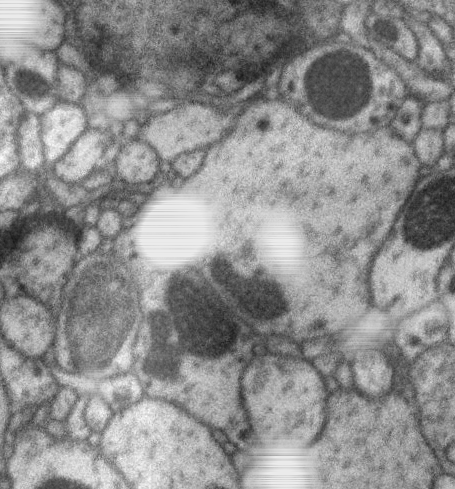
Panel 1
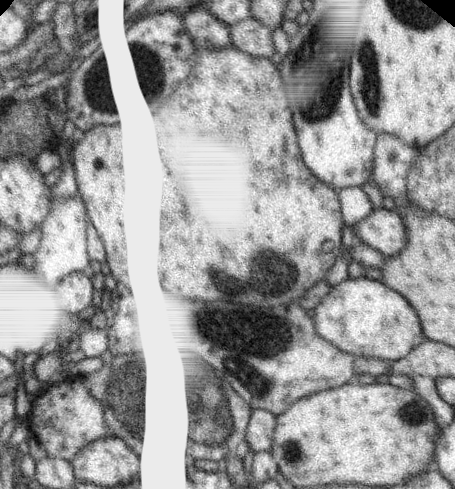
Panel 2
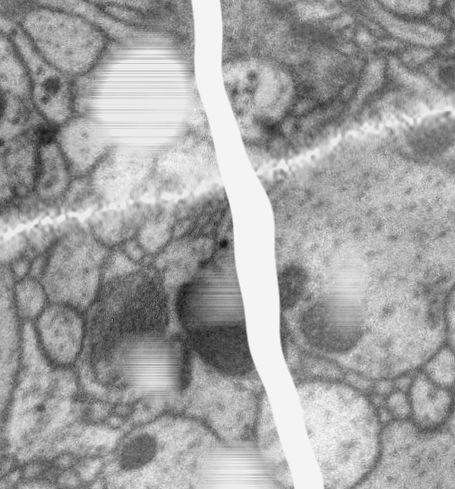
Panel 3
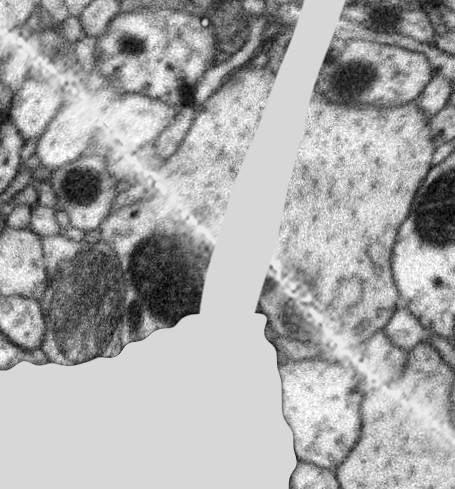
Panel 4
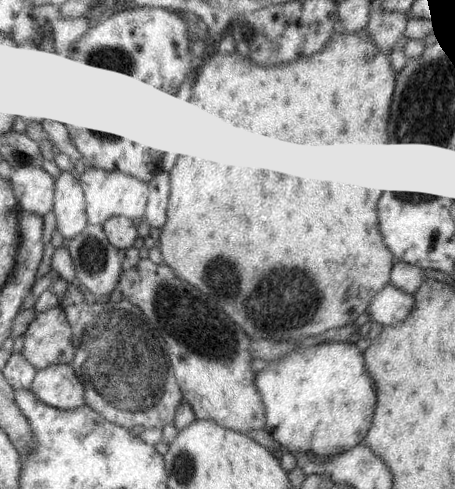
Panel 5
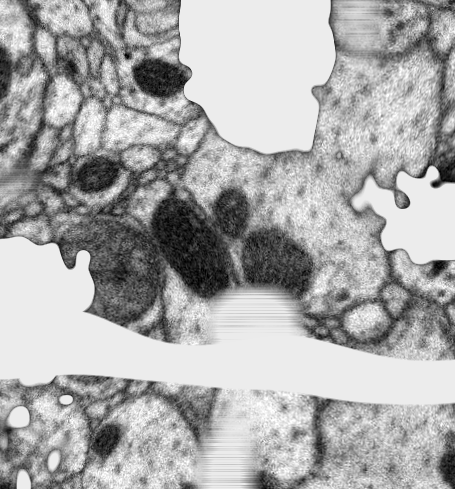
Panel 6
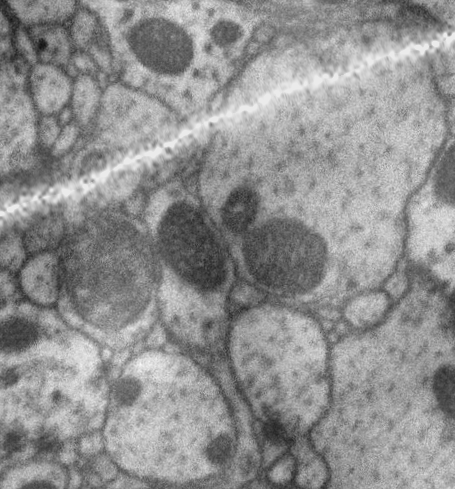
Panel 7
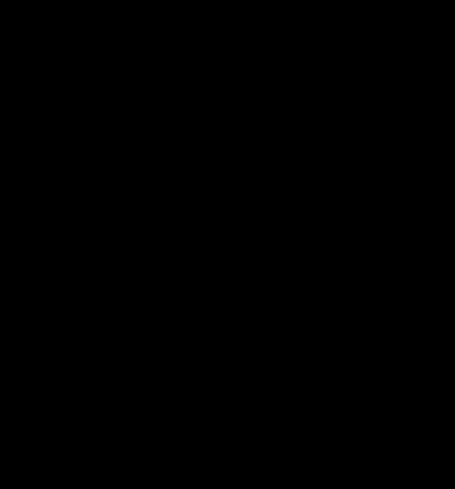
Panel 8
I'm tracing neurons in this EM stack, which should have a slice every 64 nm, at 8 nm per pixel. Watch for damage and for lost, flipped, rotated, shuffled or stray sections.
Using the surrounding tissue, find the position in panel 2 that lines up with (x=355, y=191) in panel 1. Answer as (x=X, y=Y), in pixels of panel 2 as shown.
(x=240, y=130)

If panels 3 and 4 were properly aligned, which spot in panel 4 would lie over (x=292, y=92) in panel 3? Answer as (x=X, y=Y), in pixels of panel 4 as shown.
(x=203, y=48)

